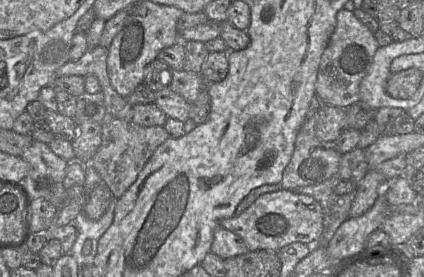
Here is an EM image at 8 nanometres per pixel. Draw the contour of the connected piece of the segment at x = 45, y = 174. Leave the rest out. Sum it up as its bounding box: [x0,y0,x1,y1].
[18,140,67,207]

